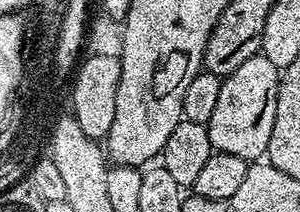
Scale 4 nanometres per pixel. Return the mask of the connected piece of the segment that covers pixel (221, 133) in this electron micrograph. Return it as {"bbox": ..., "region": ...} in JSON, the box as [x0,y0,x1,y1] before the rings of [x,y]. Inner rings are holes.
{"bbox":[208,52,280,160],"region":[[[260,52],[251,56],[251,60],[239,64],[235,72],[221,78],[215,113],[208,125],[209,139],[216,153],[239,156],[246,160],[261,160],[266,157],[271,128],[275,128],[277,89],[280,83],[278,68]]]}

